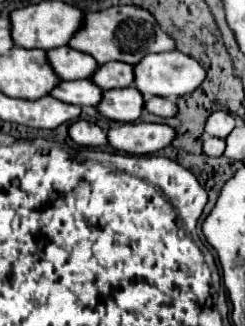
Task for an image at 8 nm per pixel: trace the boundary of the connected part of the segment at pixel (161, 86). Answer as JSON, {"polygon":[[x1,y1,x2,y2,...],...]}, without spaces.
{"polygon":[[170,51,170,53,154,53,154,55,146,55,146,59,142,59,142,63,138,63,134,67,134,85,138,87,138,91,144,97,170,97,170,99,178,99,182,95,188,95,192,91,196,91,206,79,206,69,190,55,182,53,182,51]]}

